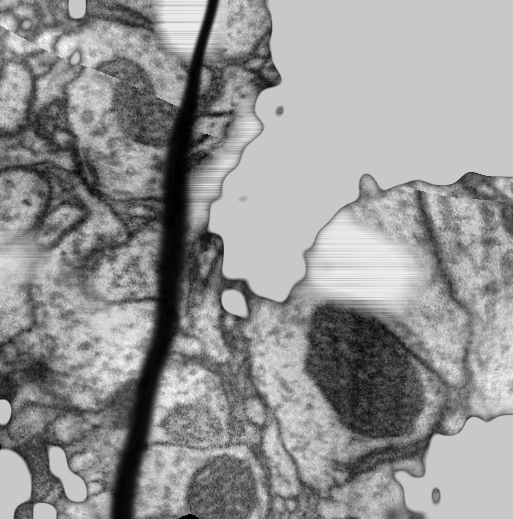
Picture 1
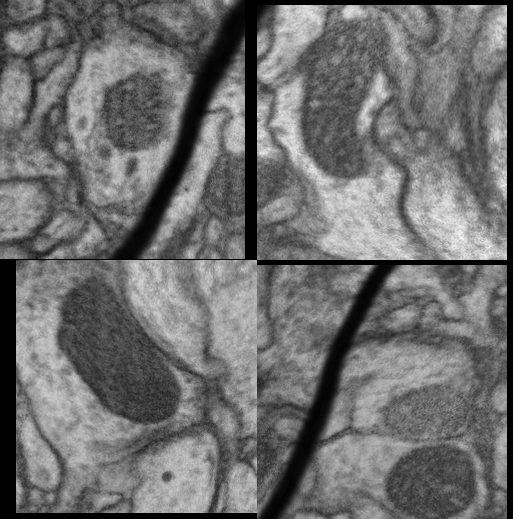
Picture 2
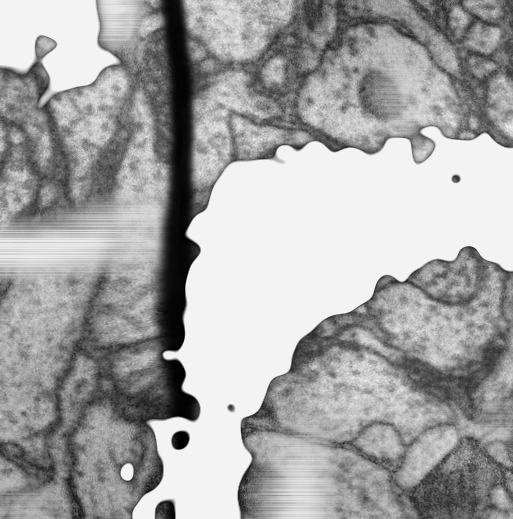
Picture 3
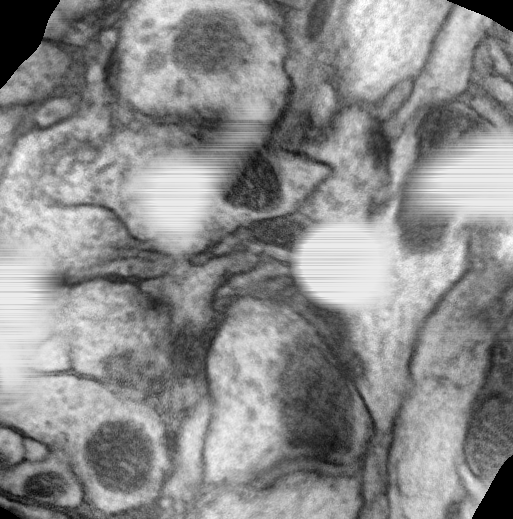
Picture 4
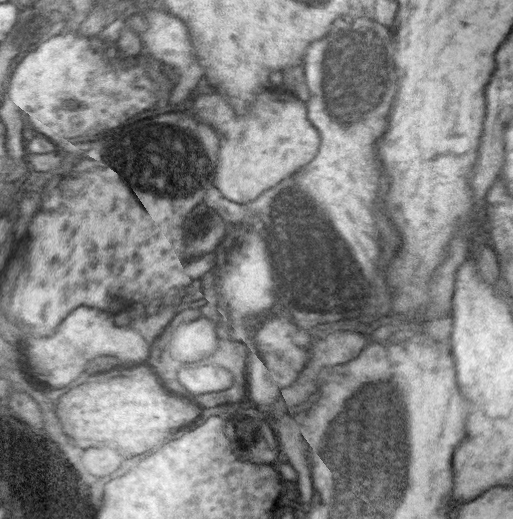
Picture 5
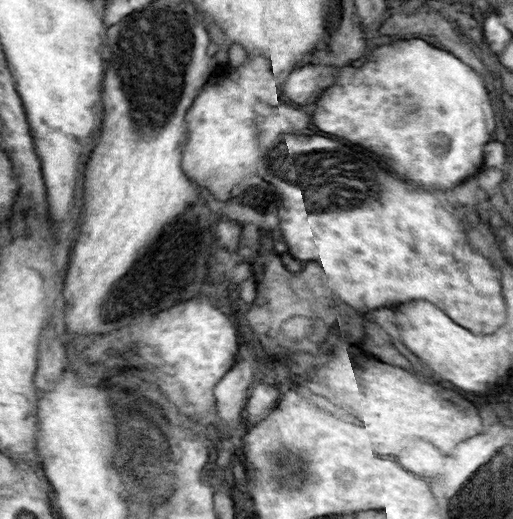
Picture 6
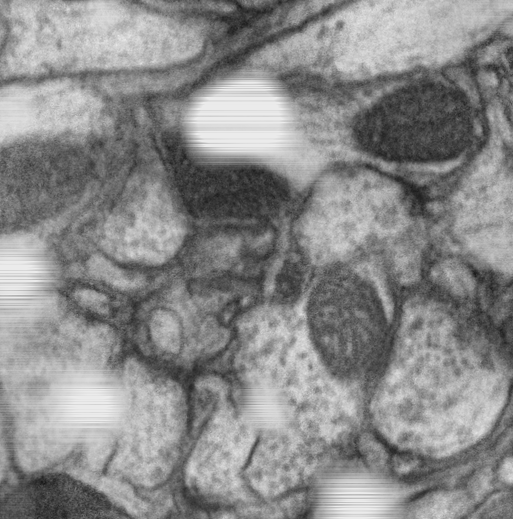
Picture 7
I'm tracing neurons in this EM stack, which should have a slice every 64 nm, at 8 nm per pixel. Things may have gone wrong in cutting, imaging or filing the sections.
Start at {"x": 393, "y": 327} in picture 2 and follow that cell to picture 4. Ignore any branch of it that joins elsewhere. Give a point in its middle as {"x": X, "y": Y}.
{"x": 129, "y": 267}

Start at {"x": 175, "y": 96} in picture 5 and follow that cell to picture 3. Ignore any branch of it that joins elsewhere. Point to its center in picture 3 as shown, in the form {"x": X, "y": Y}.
{"x": 272, "y": 74}

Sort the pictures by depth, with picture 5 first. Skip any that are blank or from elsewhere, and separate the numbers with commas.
5, 7, 6, 3, 4, 1, 2

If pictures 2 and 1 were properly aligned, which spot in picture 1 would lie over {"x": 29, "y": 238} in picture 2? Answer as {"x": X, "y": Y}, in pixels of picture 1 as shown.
{"x": 34, "y": 228}

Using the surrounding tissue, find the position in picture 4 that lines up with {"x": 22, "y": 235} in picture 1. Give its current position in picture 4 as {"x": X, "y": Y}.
{"x": 27, "y": 105}

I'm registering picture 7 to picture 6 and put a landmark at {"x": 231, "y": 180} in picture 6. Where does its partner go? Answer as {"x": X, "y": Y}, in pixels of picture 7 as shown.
{"x": 312, "y": 233}

